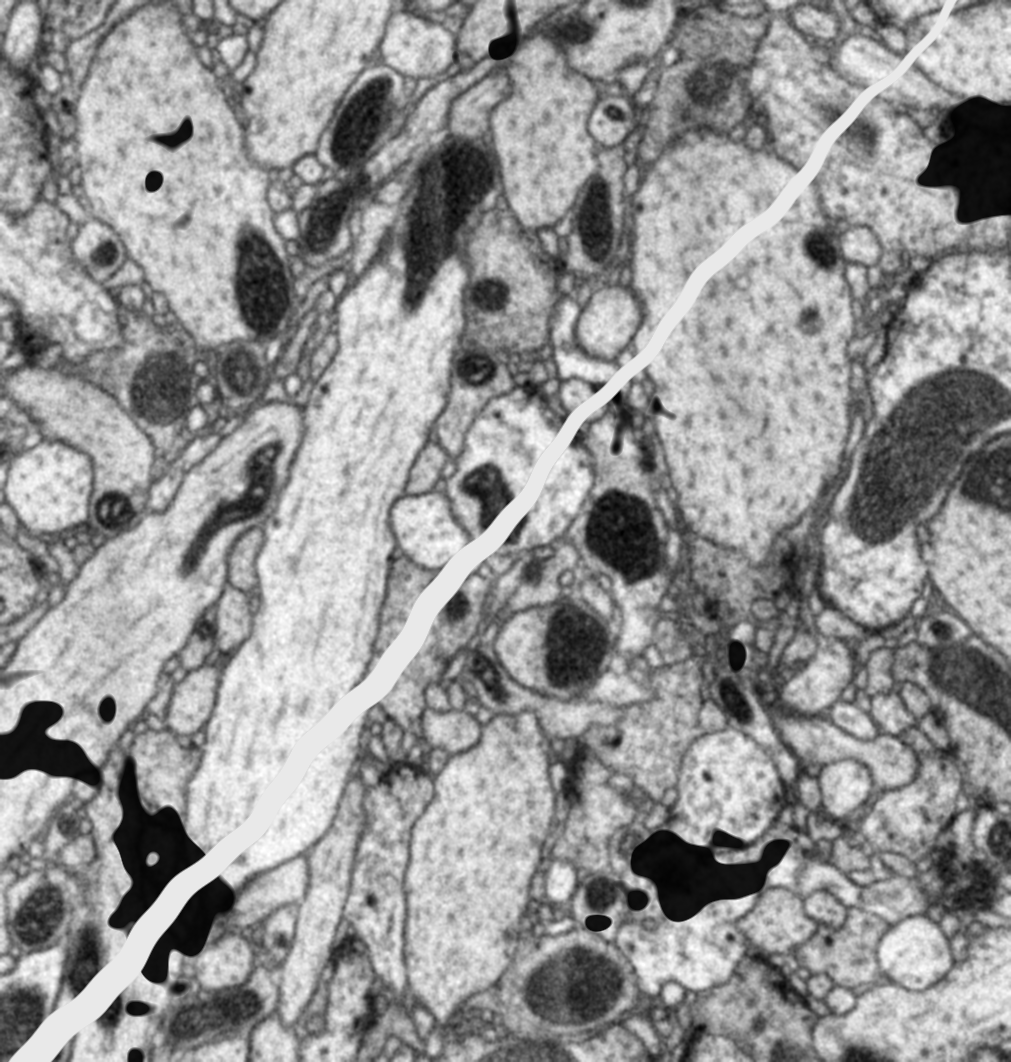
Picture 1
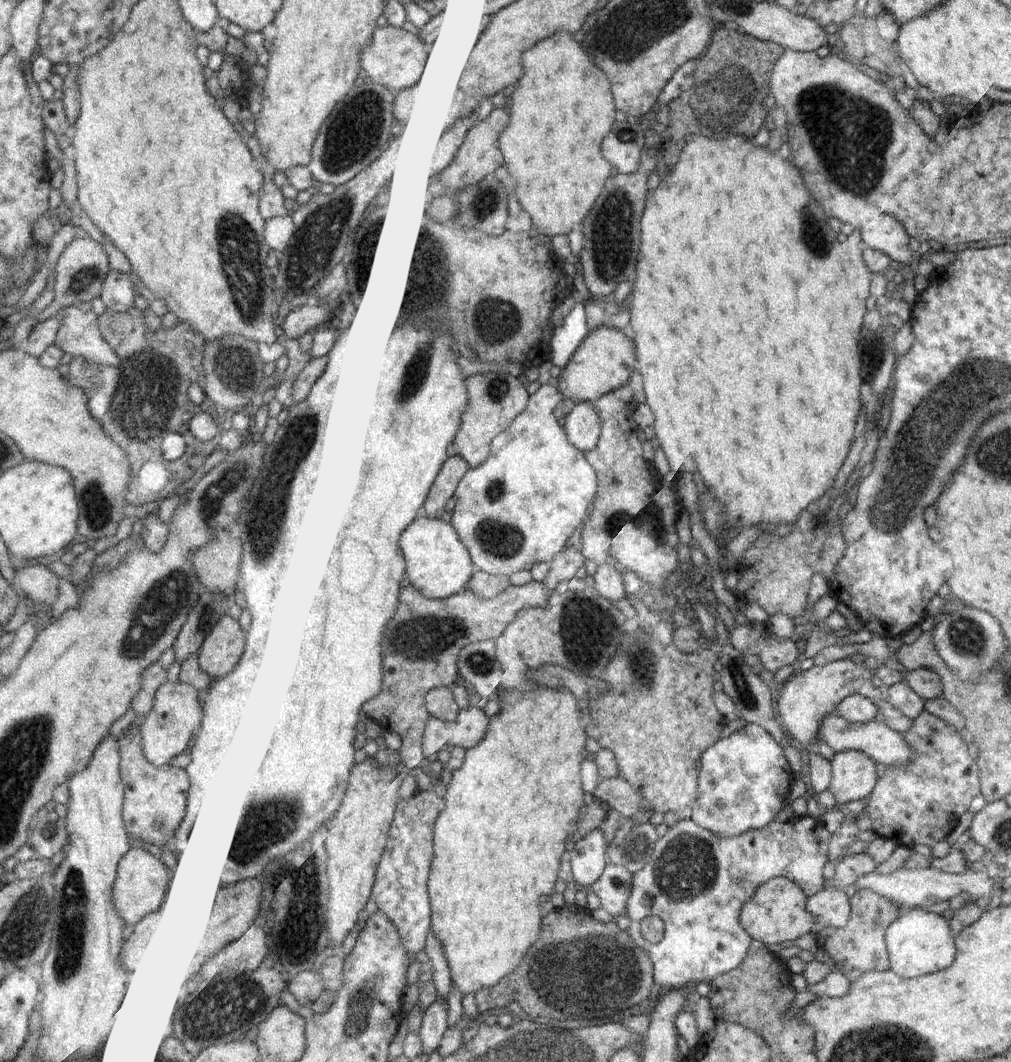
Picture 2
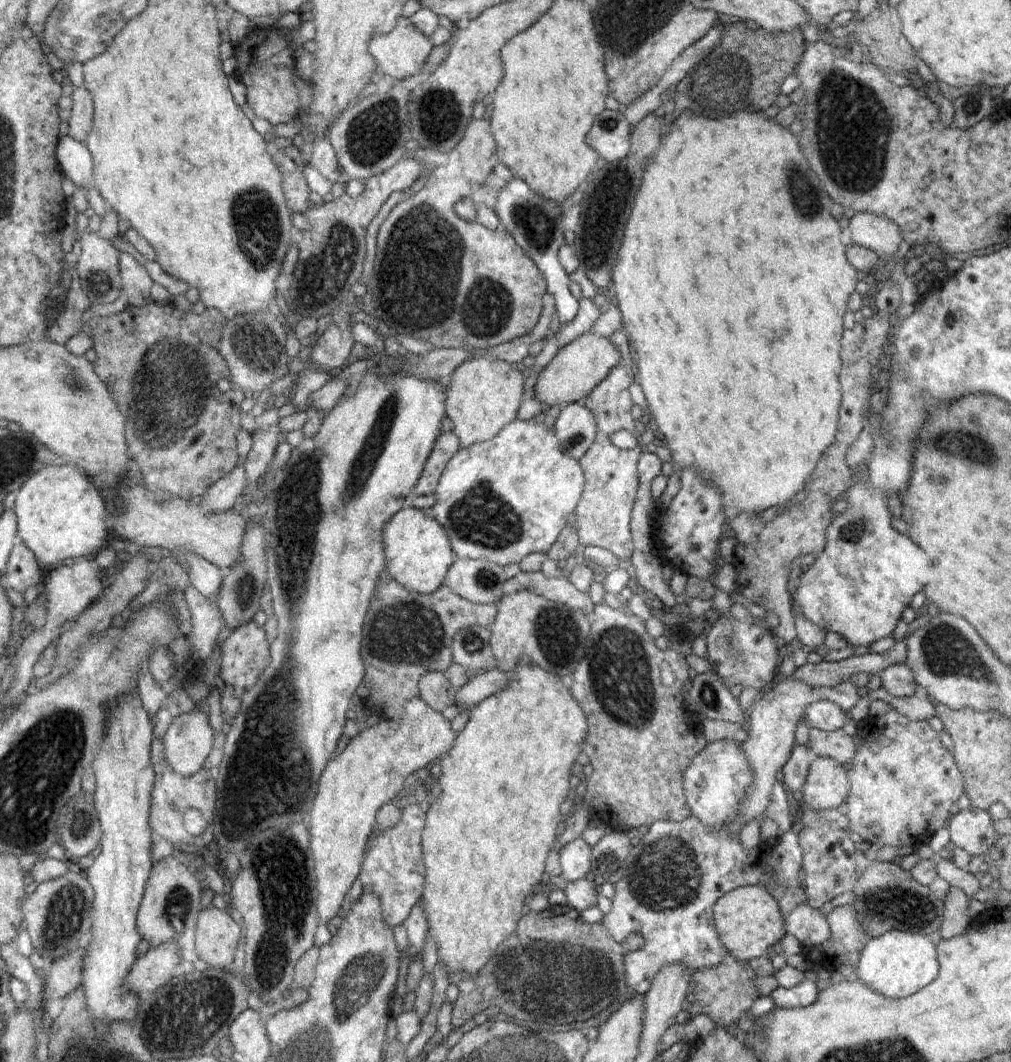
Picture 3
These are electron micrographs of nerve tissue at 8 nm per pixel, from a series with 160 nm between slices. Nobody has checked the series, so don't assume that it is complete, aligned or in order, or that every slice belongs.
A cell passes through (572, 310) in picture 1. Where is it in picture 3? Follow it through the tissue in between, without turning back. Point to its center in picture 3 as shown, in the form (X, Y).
(536, 222)

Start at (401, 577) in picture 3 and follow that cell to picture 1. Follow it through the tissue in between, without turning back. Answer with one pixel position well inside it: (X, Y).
(424, 526)

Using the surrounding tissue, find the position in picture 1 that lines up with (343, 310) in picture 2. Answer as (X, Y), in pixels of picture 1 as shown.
(360, 300)

